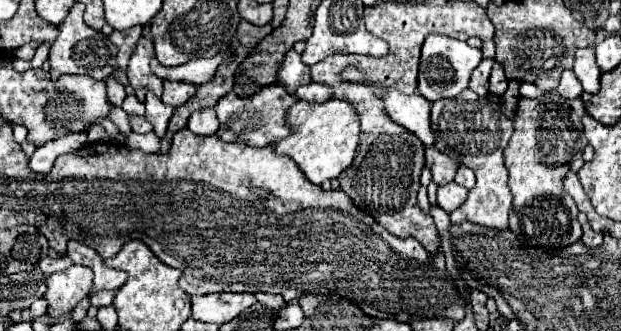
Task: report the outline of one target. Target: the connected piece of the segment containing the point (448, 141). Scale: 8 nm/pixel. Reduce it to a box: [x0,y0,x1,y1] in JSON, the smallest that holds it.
[431,89,513,229]

